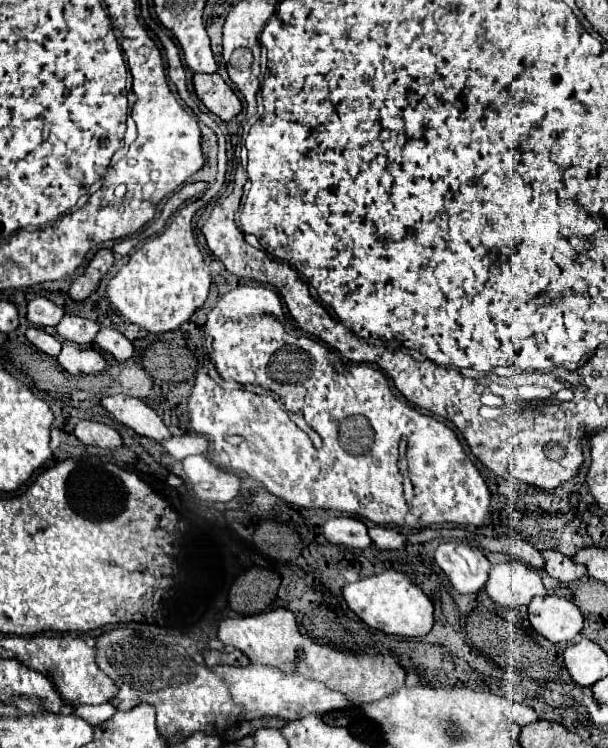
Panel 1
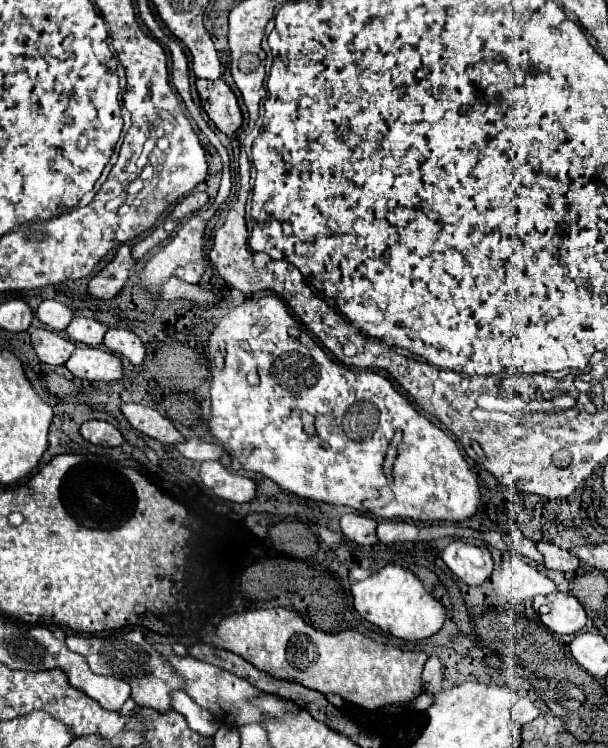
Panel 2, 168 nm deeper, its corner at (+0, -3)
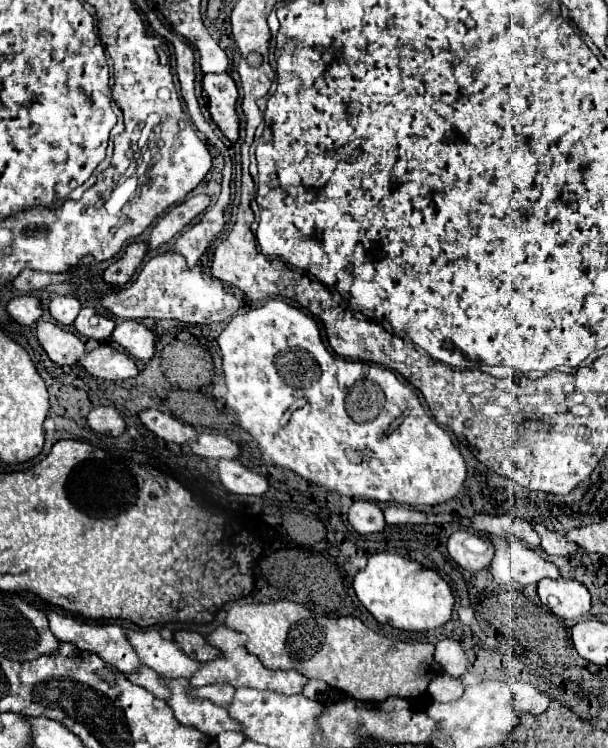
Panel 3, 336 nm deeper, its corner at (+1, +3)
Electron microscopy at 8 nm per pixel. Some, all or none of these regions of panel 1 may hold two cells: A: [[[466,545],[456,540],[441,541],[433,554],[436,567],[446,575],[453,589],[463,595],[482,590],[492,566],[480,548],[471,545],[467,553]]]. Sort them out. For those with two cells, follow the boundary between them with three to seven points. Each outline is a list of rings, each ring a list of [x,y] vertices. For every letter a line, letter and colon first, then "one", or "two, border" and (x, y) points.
A: one

